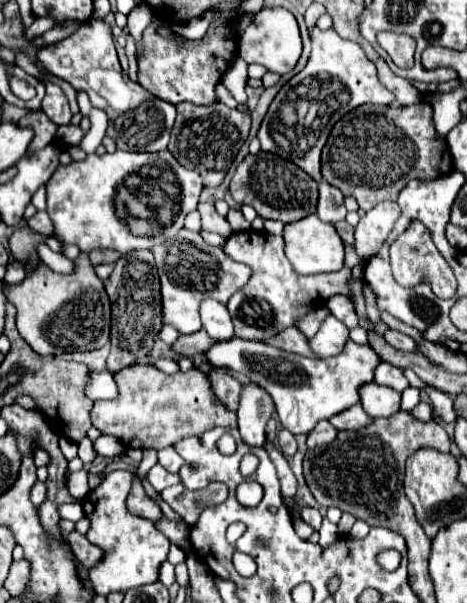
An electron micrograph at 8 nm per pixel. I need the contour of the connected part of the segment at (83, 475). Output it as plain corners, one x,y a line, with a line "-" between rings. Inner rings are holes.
80,470
80,472
68,472
68,490
74,498
82,498
84,494
88,494
88,472

